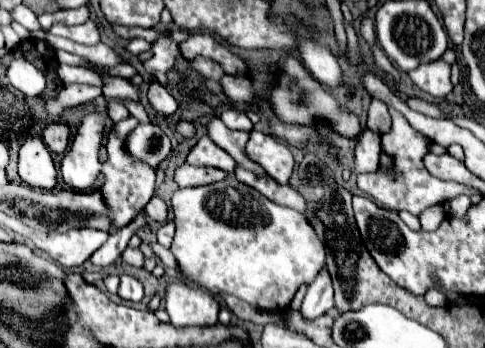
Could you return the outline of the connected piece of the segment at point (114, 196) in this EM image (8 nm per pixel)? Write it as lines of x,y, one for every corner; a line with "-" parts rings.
135,118
121,120
121,122
113,124
113,128
111,128
111,132
107,136
109,158
103,164
103,168
105,168
105,184
99,188
99,192
101,192
103,202
107,206
107,218
109,218
113,228
121,228
127,222
131,222
135,218
137,210
143,208
151,200
153,190
155,190
155,170
147,162
131,156
127,152
127,148
123,146
123,140
127,138
127,132
131,132
135,126
137,126

